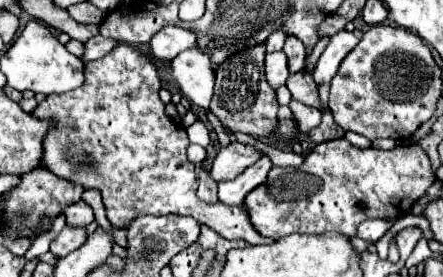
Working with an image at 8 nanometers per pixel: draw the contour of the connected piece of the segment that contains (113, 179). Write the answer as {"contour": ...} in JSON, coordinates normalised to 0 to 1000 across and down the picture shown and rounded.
{"contour":[[[269,159],[242,202],[192,231],[187,310],[160,332],[106,347],[70,404],[88,433],[115,440],[115,469],[97,505],[93,599],[133,643],[187,671],[192,686],[223,686],[242,751],[242,787],[255,816],[278,823],[314,773],[418,773],[436,780],[454,809],[476,816],[508,859],[544,859],[558,881],[612,881],[612,866],[589,859],[576,838],[558,765],[544,744],[515,744],[499,729],[463,736],[445,715],[440,592],[431,592],[418,556],[418,534],[427,527],[422,477],[409,448],[372,412],[372,375],[354,339],[359,318],[363,289],[341,209],[291,159]]]}

